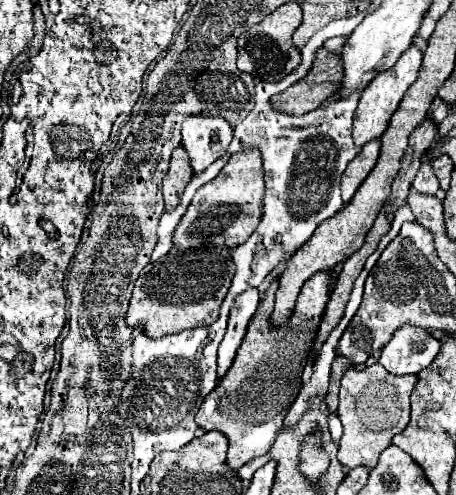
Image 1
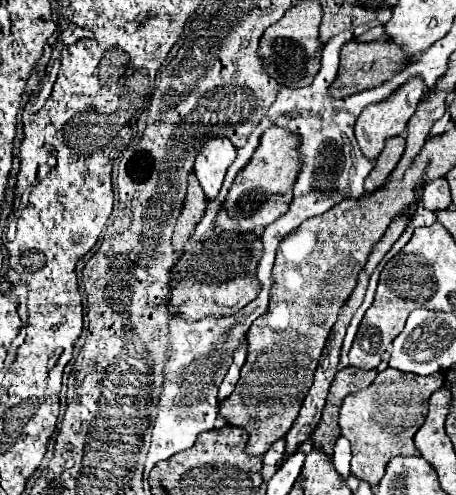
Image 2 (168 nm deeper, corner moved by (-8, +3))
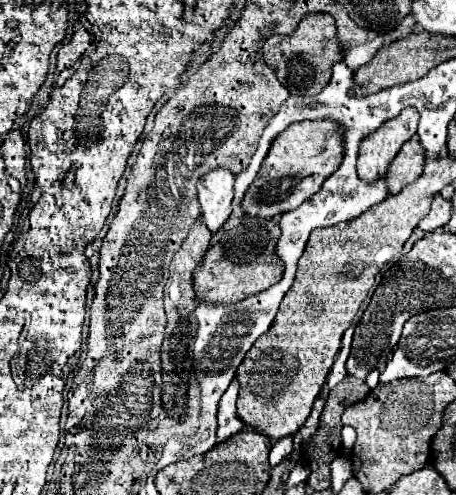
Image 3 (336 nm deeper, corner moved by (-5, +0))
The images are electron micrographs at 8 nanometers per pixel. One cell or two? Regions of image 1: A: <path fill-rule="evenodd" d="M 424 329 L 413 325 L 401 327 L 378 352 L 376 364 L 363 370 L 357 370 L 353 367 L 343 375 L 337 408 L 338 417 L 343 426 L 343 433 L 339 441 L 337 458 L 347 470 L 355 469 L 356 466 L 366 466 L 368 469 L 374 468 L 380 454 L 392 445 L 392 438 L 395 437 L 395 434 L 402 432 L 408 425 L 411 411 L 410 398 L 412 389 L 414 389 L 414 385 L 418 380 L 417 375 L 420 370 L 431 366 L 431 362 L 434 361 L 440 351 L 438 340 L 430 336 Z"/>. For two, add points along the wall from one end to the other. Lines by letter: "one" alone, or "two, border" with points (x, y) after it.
A: two, border (377, 362), (381, 363), (392, 373), (413, 373), (416, 375)

